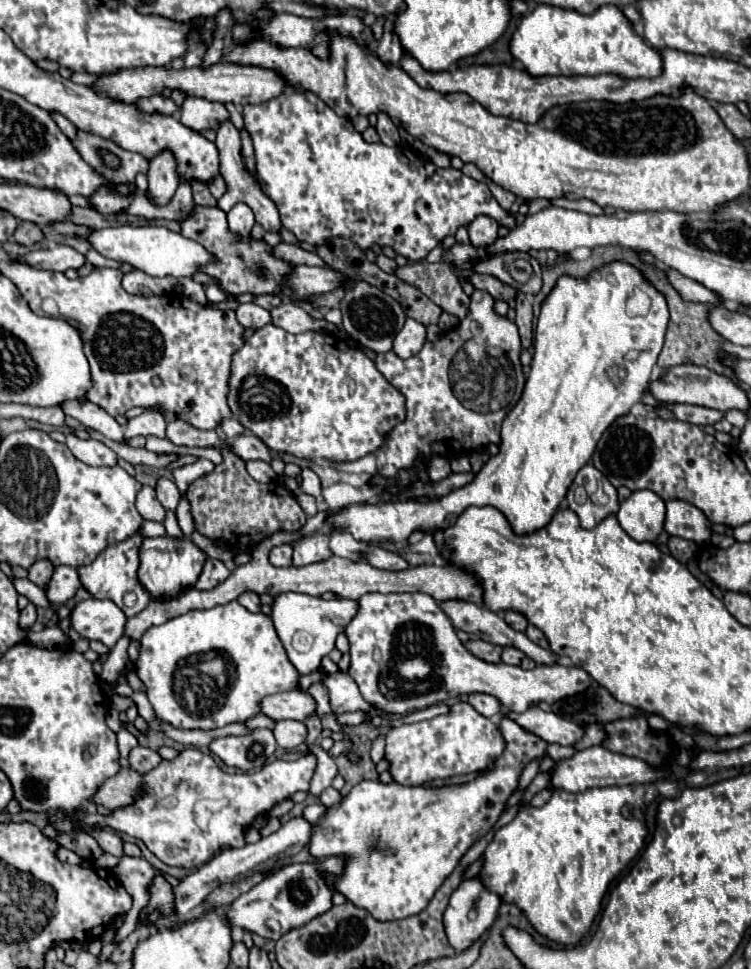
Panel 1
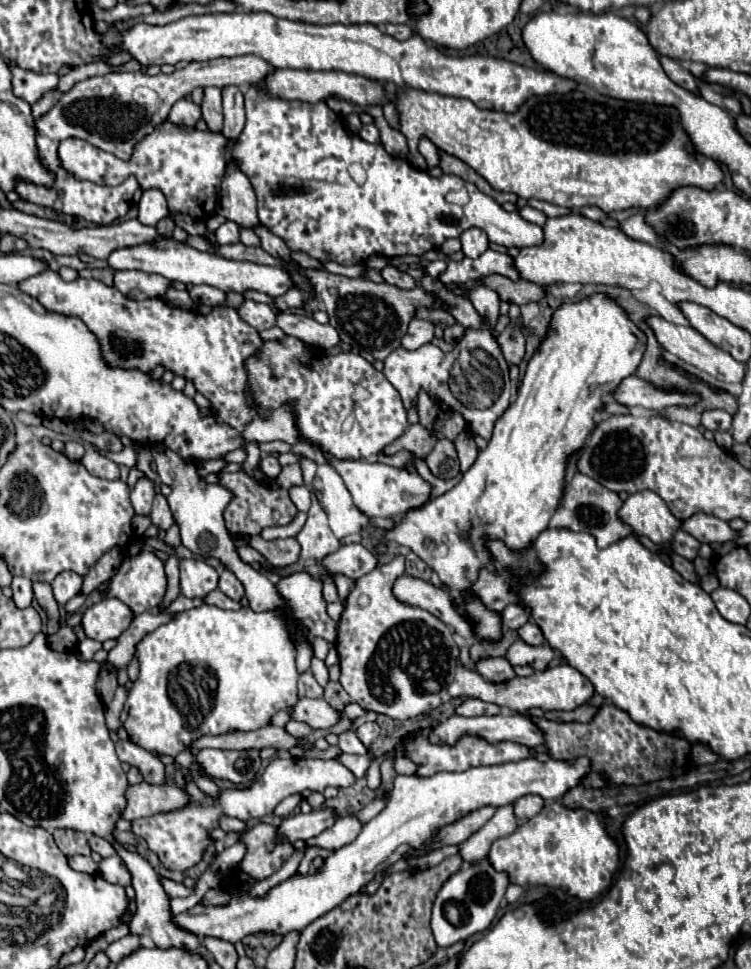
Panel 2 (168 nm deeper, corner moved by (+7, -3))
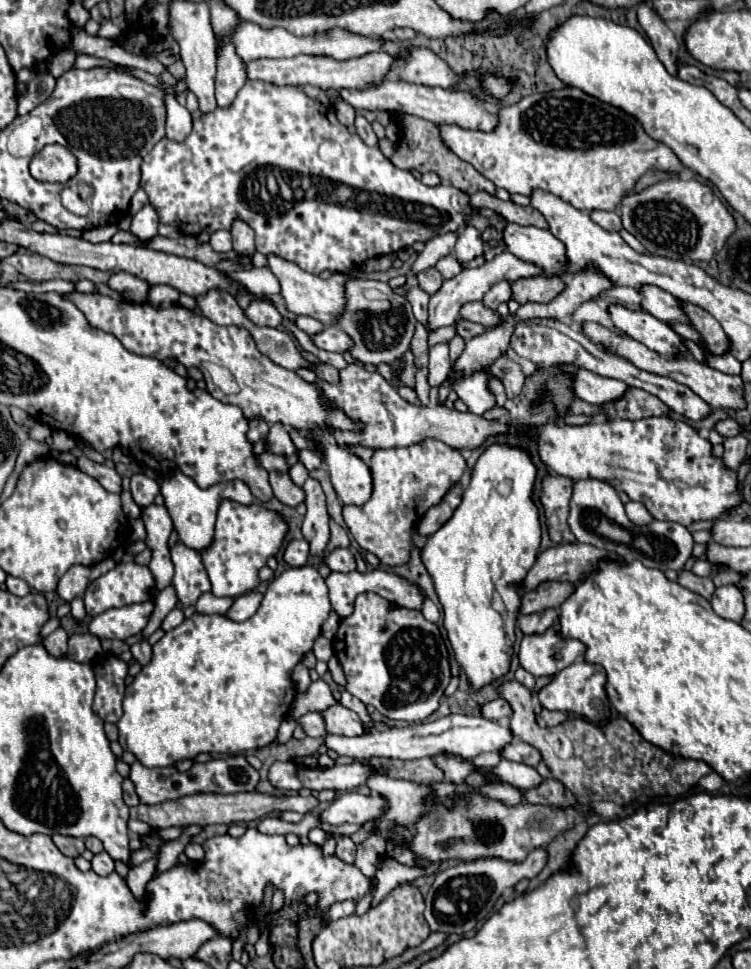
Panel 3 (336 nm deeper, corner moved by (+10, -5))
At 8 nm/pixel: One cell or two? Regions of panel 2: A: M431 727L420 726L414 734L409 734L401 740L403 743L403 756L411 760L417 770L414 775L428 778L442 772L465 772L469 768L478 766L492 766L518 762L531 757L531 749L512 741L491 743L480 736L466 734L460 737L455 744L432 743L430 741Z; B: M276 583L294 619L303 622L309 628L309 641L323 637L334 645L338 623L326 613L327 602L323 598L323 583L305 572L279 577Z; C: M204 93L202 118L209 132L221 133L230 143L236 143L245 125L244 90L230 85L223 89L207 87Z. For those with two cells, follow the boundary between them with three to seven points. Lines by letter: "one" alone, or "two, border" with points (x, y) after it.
A: one
B: one
C: two, border (222, 89), (223, 126), (221, 133)

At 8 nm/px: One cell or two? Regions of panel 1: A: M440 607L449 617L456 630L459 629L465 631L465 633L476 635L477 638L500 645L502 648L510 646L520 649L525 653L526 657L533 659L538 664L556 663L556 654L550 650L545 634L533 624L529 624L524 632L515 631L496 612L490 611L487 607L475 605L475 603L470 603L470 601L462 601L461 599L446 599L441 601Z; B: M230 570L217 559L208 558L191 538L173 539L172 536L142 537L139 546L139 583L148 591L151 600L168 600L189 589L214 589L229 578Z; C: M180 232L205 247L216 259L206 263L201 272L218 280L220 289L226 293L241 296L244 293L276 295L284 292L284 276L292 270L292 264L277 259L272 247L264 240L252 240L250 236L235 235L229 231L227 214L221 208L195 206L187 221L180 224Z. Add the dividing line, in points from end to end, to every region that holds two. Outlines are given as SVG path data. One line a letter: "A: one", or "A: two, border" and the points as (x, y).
A: two, border (524, 632), (530, 640), (549, 650)
B: two, border (207, 557), (194, 582), (194, 587)
C: one

